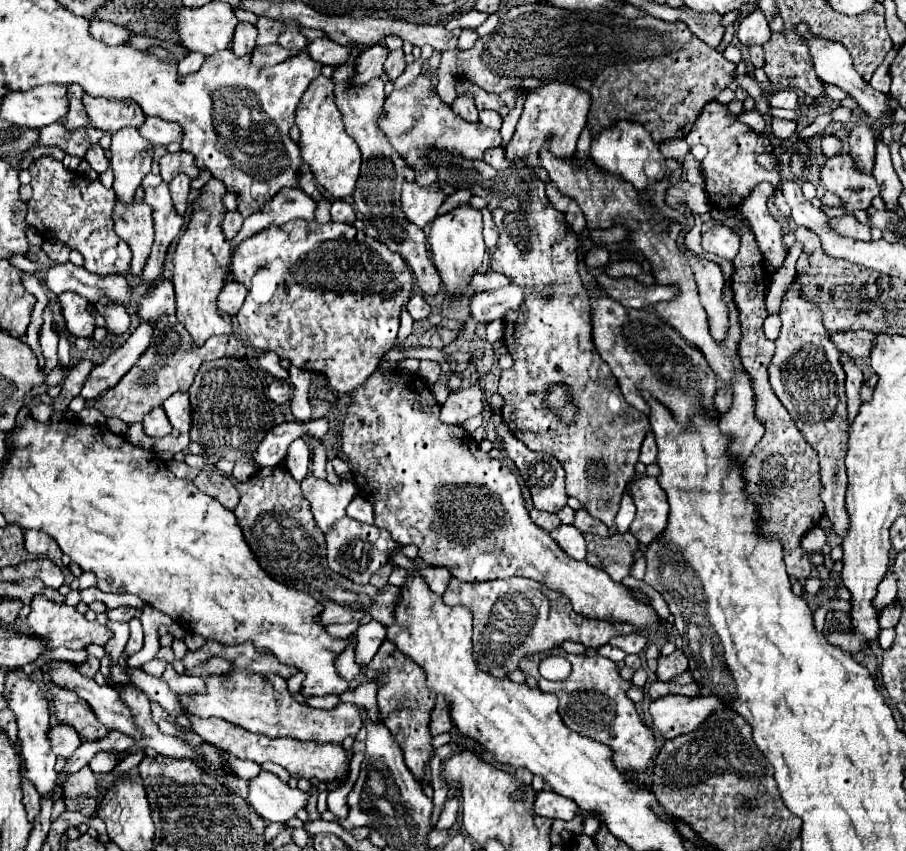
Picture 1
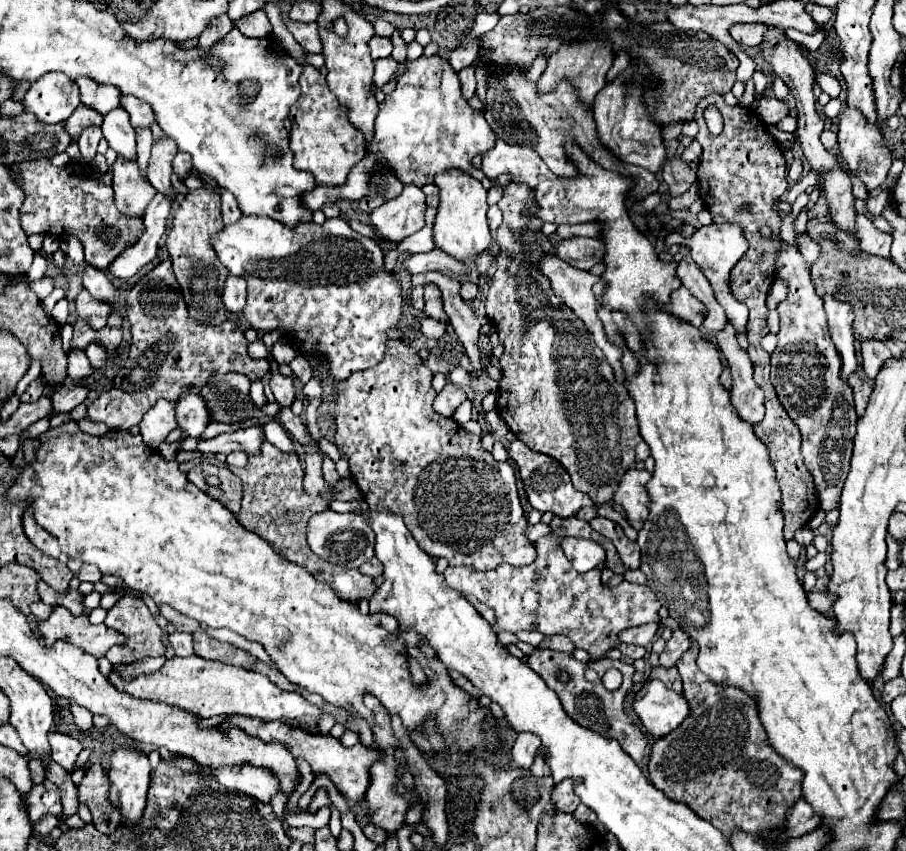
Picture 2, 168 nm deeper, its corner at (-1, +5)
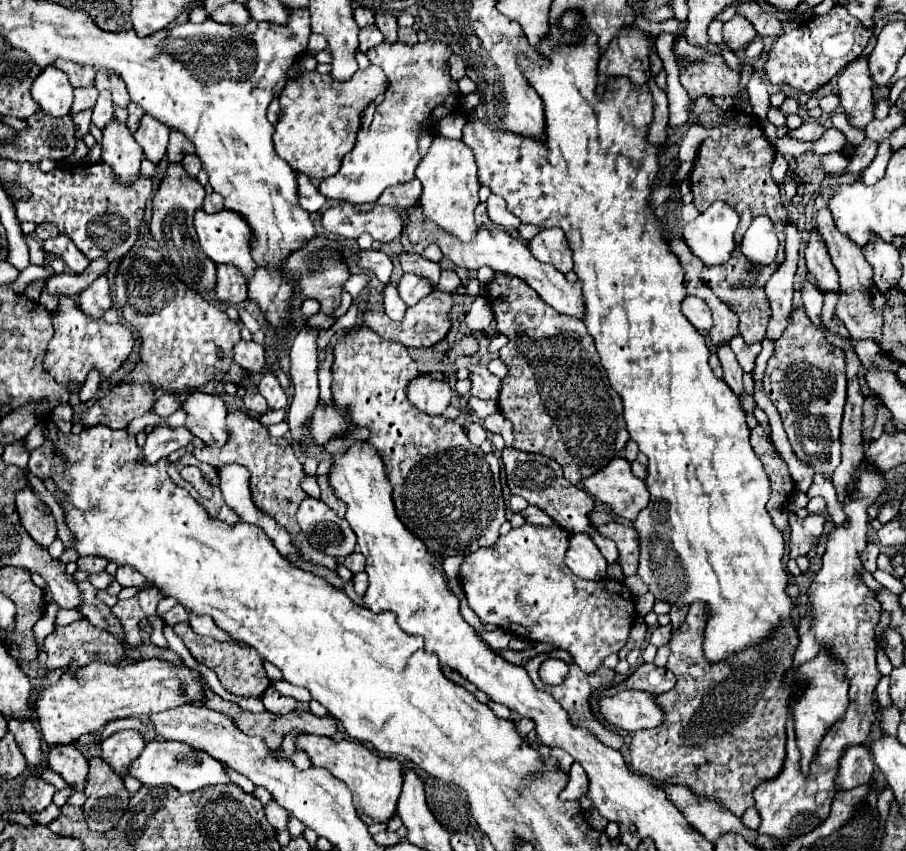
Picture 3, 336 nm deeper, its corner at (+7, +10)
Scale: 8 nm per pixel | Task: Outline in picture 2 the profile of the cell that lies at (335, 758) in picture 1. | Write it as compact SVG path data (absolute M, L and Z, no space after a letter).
M232 717L228 721L222 723L222 727L240 727L244 729L248 735L260 737L264 741L280 741L286 749L290 749L290 753L294 757L302 757L310 763L312 771L320 771L326 773L332 783L338 787L338 791L354 801L354 803L362 803L366 797L366 791L370 787L370 767L372 763L376 763L380 759L380 753L372 747L364 747L362 743L354 745L354 747L342 747L342 743L330 735L310 735L302 729L292 729L284 723L262 723L262 719L246 719L246 717Z

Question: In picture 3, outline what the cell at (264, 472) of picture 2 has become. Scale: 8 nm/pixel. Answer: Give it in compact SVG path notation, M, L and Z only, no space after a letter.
M230 410L228 412L228 432L230 432L230 438L228 442L220 448L220 450L210 451L207 448L195 448L194 456L201 462L213 465L213 466L226 466L230 462L236 462L244 468L250 470L250 492L252 492L252 502L258 506L260 512L272 516L282 528L288 530L290 538L292 538L292 544L294 548L298 550L300 558L306 560L306 562L314 562L314 564L320 564L320 566L326 566L328 570L332 570L336 574L336 558L332 556L326 556L318 550L314 550L306 536L302 534L298 522L296 522L296 510L300 506L300 502L308 496L304 490L302 490L302 480L306 478L306 472L304 472L304 466L302 462L296 458L290 442L286 438L274 438L268 434L268 430L260 424L260 422L254 422L248 418L248 414L244 414L242 410Z

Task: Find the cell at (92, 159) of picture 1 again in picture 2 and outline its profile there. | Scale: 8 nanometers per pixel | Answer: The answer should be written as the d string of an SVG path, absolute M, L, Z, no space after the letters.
M88 127L80 133L78 137L78 147L82 151L82 159L84 163L90 163L96 155L96 147L98 147L98 141L102 139L102 129L100 127Z

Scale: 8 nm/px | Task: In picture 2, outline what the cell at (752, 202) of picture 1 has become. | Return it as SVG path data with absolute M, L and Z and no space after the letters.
M788 243L782 245L776 275L788 281L790 293L776 309L780 313L780 333L778 347L772 353L770 379L782 407L802 433L804 465L814 477L822 509L828 511L838 507L842 483L850 469L850 447L854 445L854 423L858 419L852 389L840 375L842 359L838 359L838 351L834 351L826 327L822 297L814 291L810 269L796 247Z

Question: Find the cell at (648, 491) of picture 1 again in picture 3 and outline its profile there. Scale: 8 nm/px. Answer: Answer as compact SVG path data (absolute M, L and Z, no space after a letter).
M614 458L606 470L600 470L594 478L582 482L582 486L590 496L608 504L614 516L628 522L632 522L638 510L650 500L644 480L632 474L630 462L624 458Z

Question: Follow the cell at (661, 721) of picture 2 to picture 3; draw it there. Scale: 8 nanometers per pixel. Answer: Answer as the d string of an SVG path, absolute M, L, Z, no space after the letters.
M624 690L600 700L604 718L628 732L648 730L664 722L664 710L656 702L656 694L644 690Z

